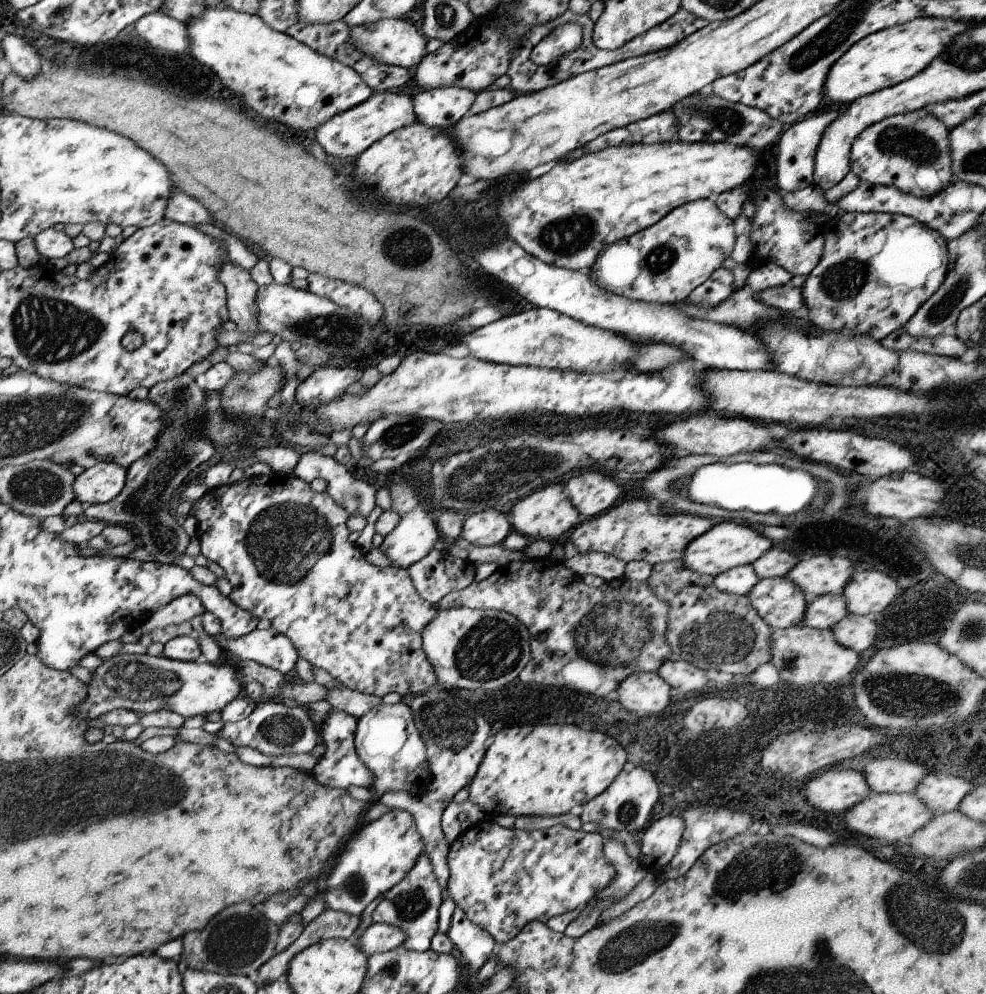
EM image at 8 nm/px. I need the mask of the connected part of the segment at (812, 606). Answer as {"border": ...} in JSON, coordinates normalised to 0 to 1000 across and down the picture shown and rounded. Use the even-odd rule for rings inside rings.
{"border":[[[855,598],[829,600],[816,608],[816,618],[814,618],[812,630],[841,634],[857,620],[859,620],[859,606],[857,606]]]}

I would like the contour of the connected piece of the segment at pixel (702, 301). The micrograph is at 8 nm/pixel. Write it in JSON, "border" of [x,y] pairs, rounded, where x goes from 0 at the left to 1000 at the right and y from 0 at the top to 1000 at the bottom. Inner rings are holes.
{"border":[[[727,270],[713,286],[703,290],[703,294],[699,294],[699,298],[693,304],[703,306],[703,308],[721,308],[723,310],[729,304],[733,304],[735,300],[743,298],[743,294],[747,294],[747,290],[743,288],[741,272]]]}

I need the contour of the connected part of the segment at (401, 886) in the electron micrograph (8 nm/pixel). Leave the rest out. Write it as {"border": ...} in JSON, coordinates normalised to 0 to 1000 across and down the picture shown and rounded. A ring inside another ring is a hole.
{"border":[[[427,859],[421,867],[421,871],[411,879],[407,887],[397,891],[388,903],[384,905],[382,915],[376,918],[378,930],[392,930],[399,934],[405,934],[411,938],[411,948],[407,954],[417,958],[433,958],[437,954],[437,944],[443,940],[443,924],[445,924],[445,911],[447,911],[447,891],[443,889],[443,883],[439,881],[439,871],[431,859]]]}

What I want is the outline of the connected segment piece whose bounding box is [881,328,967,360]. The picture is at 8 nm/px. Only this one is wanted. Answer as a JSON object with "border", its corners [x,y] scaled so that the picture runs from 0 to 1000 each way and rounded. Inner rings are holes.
{"border":[[[916,330],[904,334],[894,342],[894,348],[900,352],[910,352],[910,354],[932,354],[932,356],[942,356],[942,358],[956,358],[956,360],[967,360],[973,362],[981,348],[971,340],[962,336],[952,336],[946,340],[926,340],[922,338]]]}

